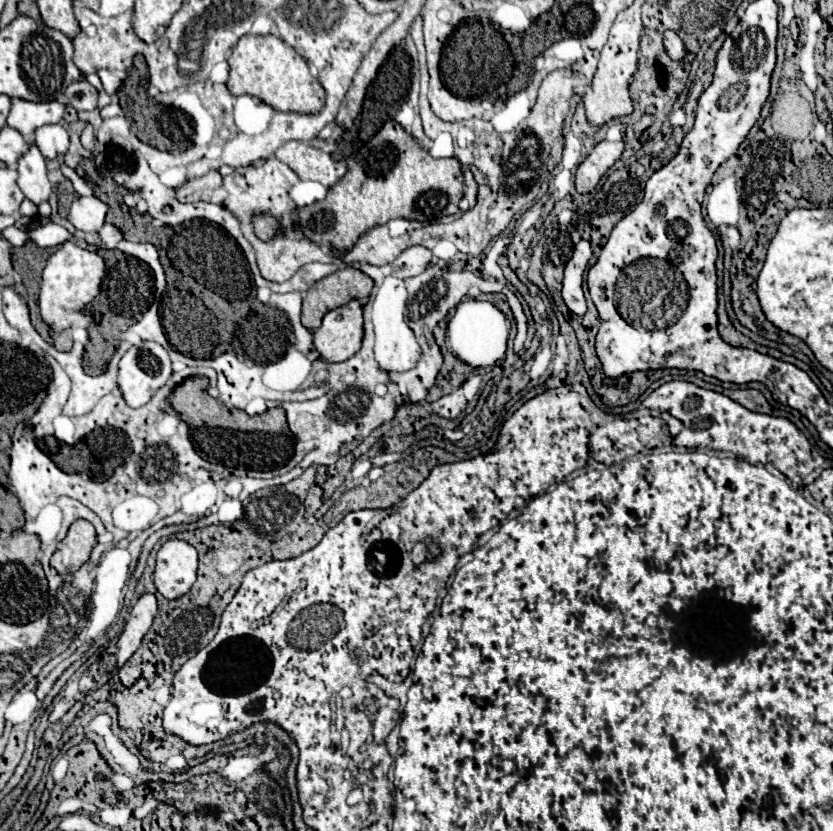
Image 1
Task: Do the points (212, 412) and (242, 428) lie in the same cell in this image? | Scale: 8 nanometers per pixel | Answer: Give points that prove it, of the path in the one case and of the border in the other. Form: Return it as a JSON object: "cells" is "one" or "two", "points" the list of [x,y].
{"cells":"one","points":[[228,422]]}

